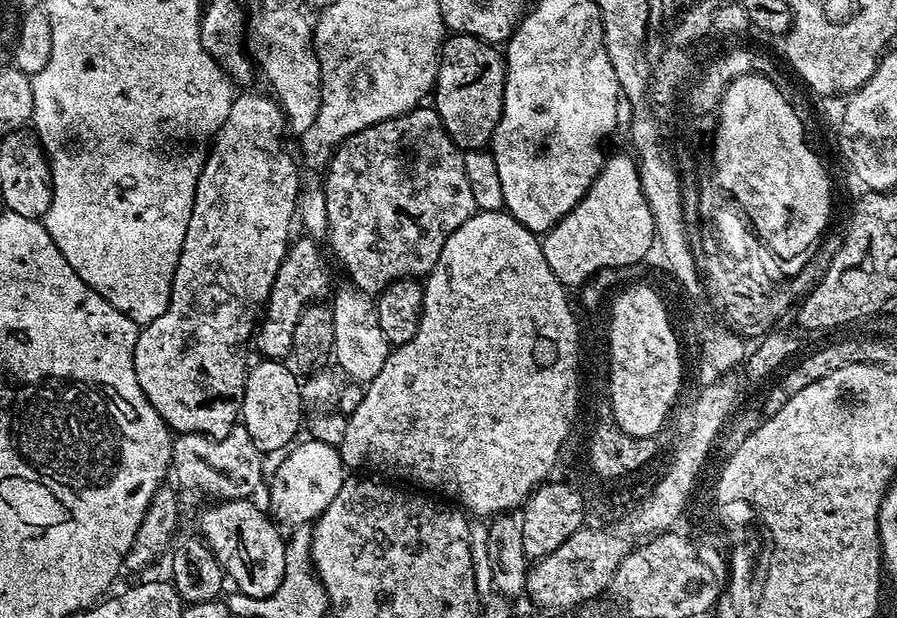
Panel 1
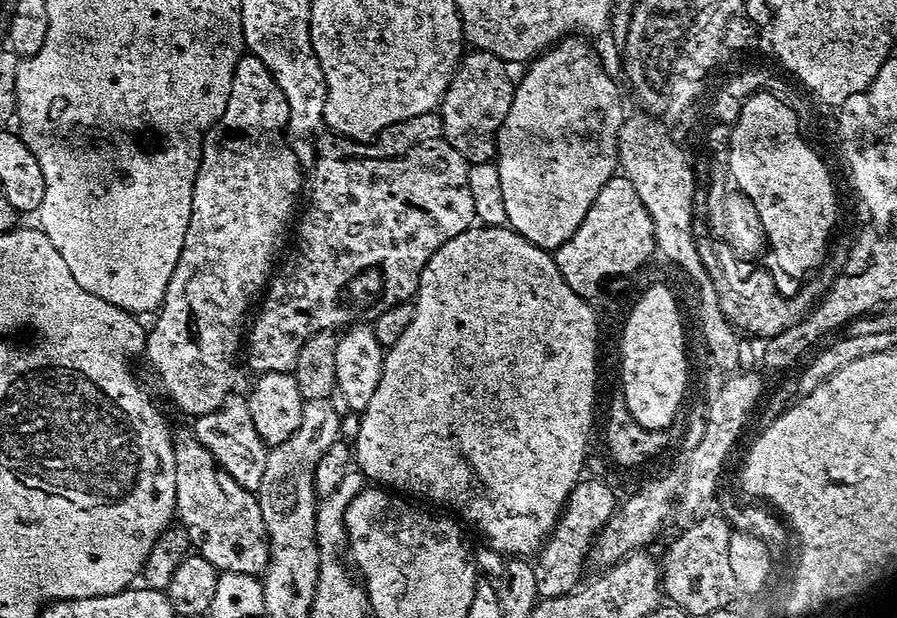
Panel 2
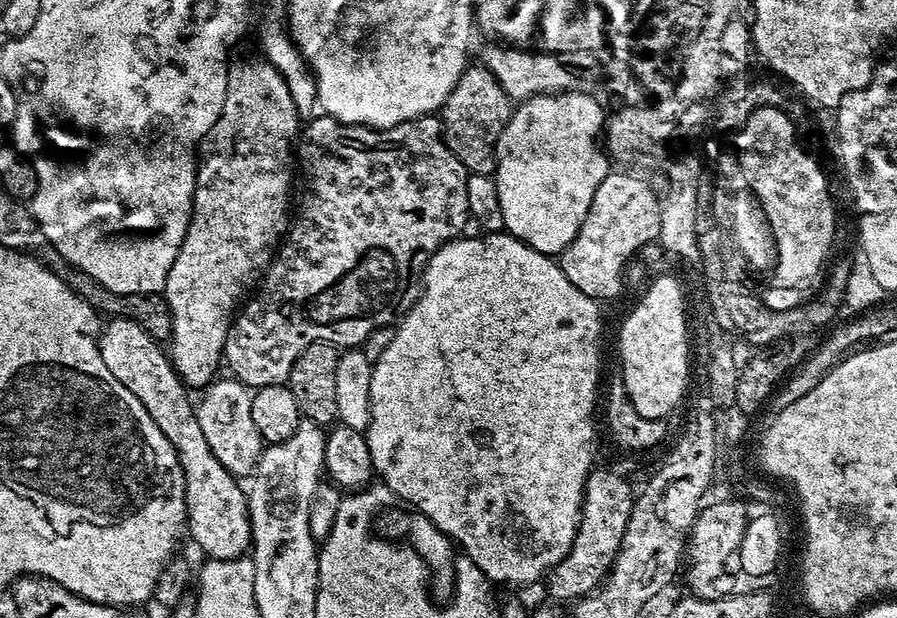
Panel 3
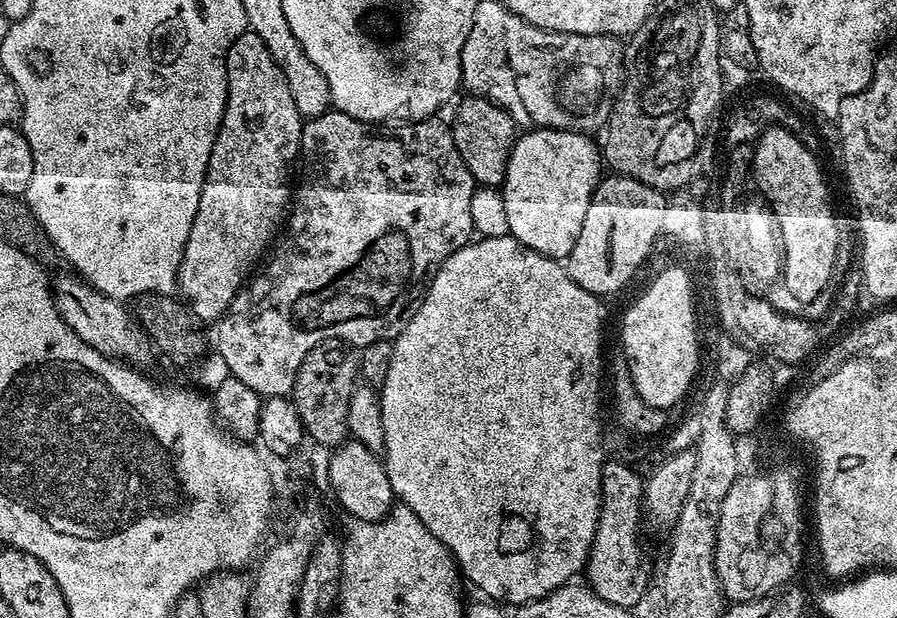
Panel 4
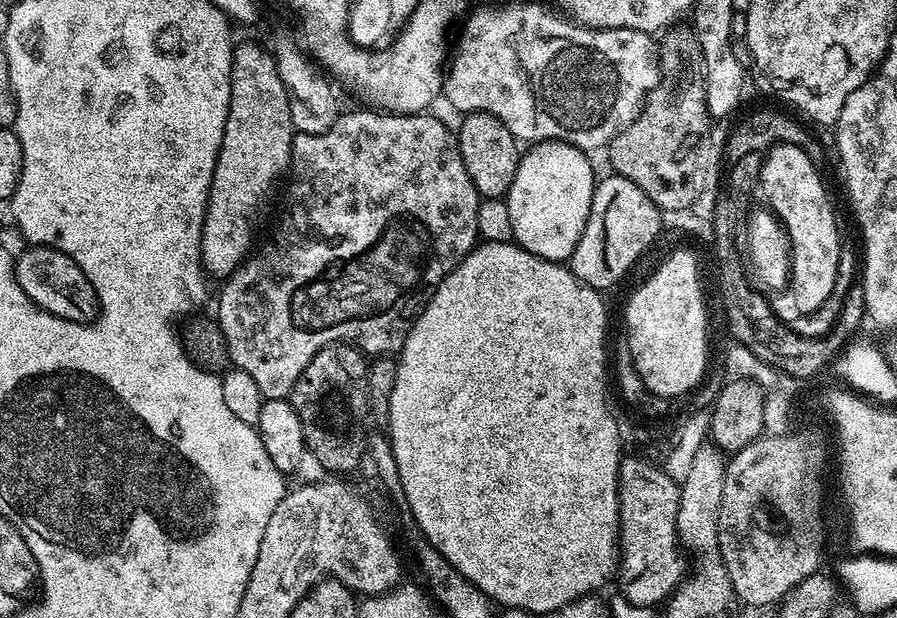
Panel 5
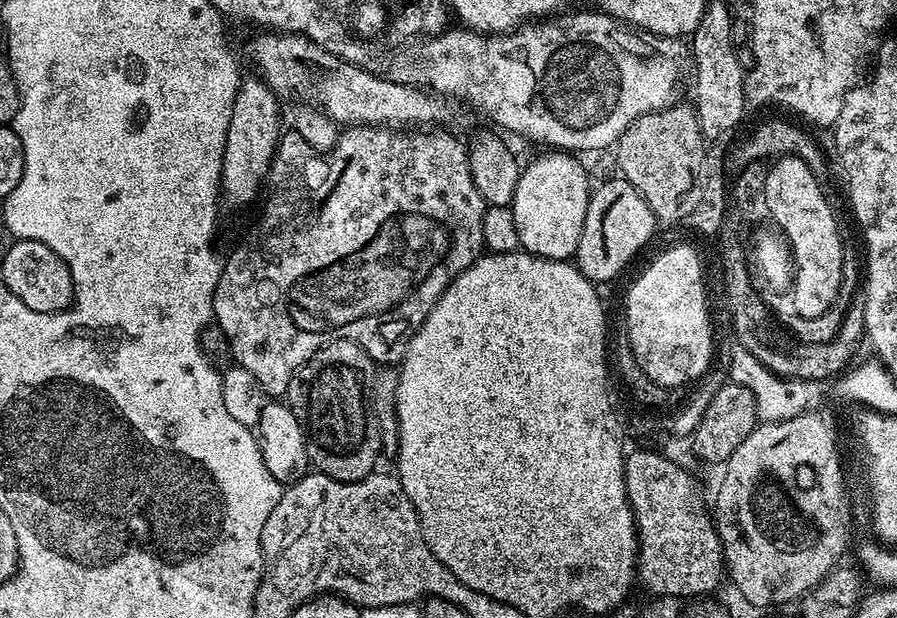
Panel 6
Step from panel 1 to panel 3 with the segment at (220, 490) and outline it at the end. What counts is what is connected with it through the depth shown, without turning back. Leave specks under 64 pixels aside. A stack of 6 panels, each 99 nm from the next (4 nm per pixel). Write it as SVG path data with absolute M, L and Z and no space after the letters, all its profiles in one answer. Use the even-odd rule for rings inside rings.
M213 379L212 383L203 389L204 397L196 404L198 426L202 426L202 434L206 434L206 442L210 442L210 450L222 466L237 478L248 478L256 471L260 463L260 453L266 445L260 439L258 426L254 426L254 414L250 414L252 392L241 380Z

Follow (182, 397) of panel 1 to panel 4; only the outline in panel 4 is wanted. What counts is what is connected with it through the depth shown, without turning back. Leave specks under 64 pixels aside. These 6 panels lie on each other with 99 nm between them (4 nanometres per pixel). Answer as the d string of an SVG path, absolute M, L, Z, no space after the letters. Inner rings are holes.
M245 30L234 43L228 48L228 97L224 103L224 113L220 119L220 129L214 138L214 146L210 150L210 162L206 170L206 178L202 186L202 194L198 198L198 214L194 214L194 226L190 226L190 238L186 242L184 257L180 263L180 269L176 275L176 288L185 304L192 309L192 315L201 322L219 321L224 315L224 311L230 306L230 302L235 298L236 293L244 287L249 279L252 267L260 260L260 255L268 248L268 243L272 240L272 235L276 232L276 227L283 225L286 220L286 209L290 204L290 184L288 188L288 167L293 167L294 161L300 155L300 135L304 129L304 120L301 117L298 106L294 106L294 98L290 98L290 86L286 86L286 74L278 70L274 58L270 58L270 50L262 43L262 38L258 34Z

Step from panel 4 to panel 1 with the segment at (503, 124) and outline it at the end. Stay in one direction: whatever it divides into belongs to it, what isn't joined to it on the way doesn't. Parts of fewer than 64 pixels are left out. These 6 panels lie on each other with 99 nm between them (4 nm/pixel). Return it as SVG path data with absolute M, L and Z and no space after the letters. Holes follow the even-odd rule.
M452 34L440 45L434 107L457 148L484 150L491 145L492 135L504 109L505 59L505 53L497 45L473 36Z

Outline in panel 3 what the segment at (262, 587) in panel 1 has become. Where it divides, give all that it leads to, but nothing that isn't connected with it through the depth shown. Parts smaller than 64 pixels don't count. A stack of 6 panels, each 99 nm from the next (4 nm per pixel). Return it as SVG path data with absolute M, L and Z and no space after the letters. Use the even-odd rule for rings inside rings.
M112 318L101 327L98 343L102 362L106 362L106 370L110 370L110 374L114 374L114 378L118 378L118 382L122 382L122 386L126 386L126 390L130 390L130 394L134 394L134 398L138 398L138 402L146 406L146 414L154 418L158 430L166 434L166 438L178 454L178 462L182 466L184 475L188 511L186 530L190 540L192 536L193 542L205 552L204 556L213 560L238 559L245 555L252 547L252 523L248 517L248 497L245 489L243 487L240 489L241 481L228 472L226 466L218 462L218 458L214 458L210 442L206 442L206 434L202 434L202 426L198 426L196 404L188 397L189 389L176 372L169 353L165 349L164 352L160 349L163 348L161 341L154 339L146 330L142 330L138 322Z

